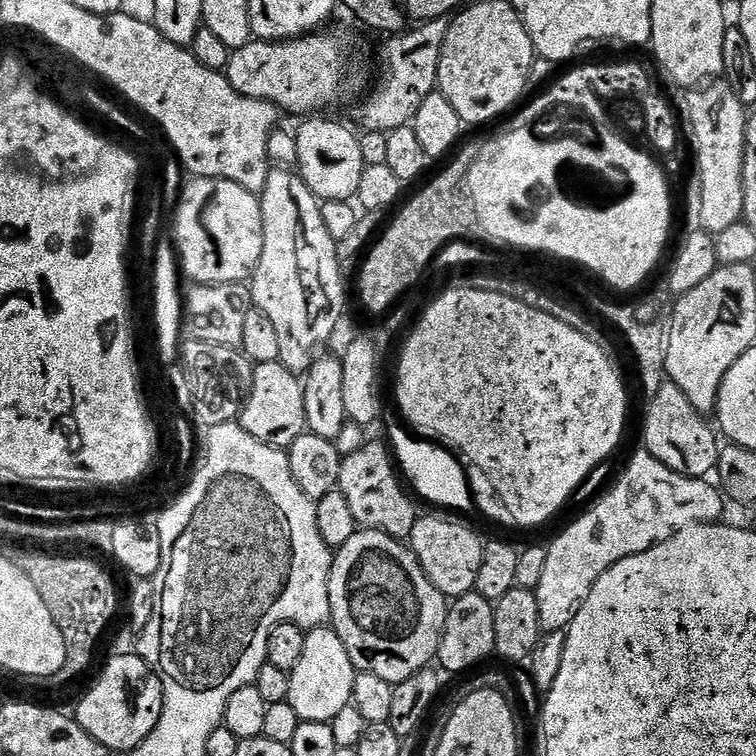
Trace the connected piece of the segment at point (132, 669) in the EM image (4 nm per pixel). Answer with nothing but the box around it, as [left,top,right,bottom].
[74,654,164,754]

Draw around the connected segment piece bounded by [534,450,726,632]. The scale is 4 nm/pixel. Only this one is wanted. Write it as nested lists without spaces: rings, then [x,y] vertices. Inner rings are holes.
[[[637,450],[632,461],[624,468],[620,481],[593,506],[584,512],[553,544],[547,545],[546,566],[542,569],[542,582],[534,589],[538,598],[538,618],[544,632],[564,632],[574,622],[574,614],[582,610],[582,602],[590,598],[590,590],[594,590],[594,582],[610,570],[622,558],[630,558],[634,554],[642,554],[656,544],[666,542],[674,534],[686,530],[686,526],[695,524],[714,524],[721,519],[724,512],[725,497],[715,483],[704,478],[683,476],[662,466],[656,458],[643,450]]]

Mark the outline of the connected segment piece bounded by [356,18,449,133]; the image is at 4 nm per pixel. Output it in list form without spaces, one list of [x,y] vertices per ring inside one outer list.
[[[441,18],[429,20],[419,26],[391,37],[380,52],[380,81],[367,93],[364,105],[356,112],[356,120],[364,132],[393,132],[407,128],[418,114],[418,106],[426,102],[430,93],[437,91],[438,62],[442,42],[446,42],[449,21]]]

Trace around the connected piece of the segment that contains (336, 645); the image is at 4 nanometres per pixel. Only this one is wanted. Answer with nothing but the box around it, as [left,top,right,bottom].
[288,626,356,722]

